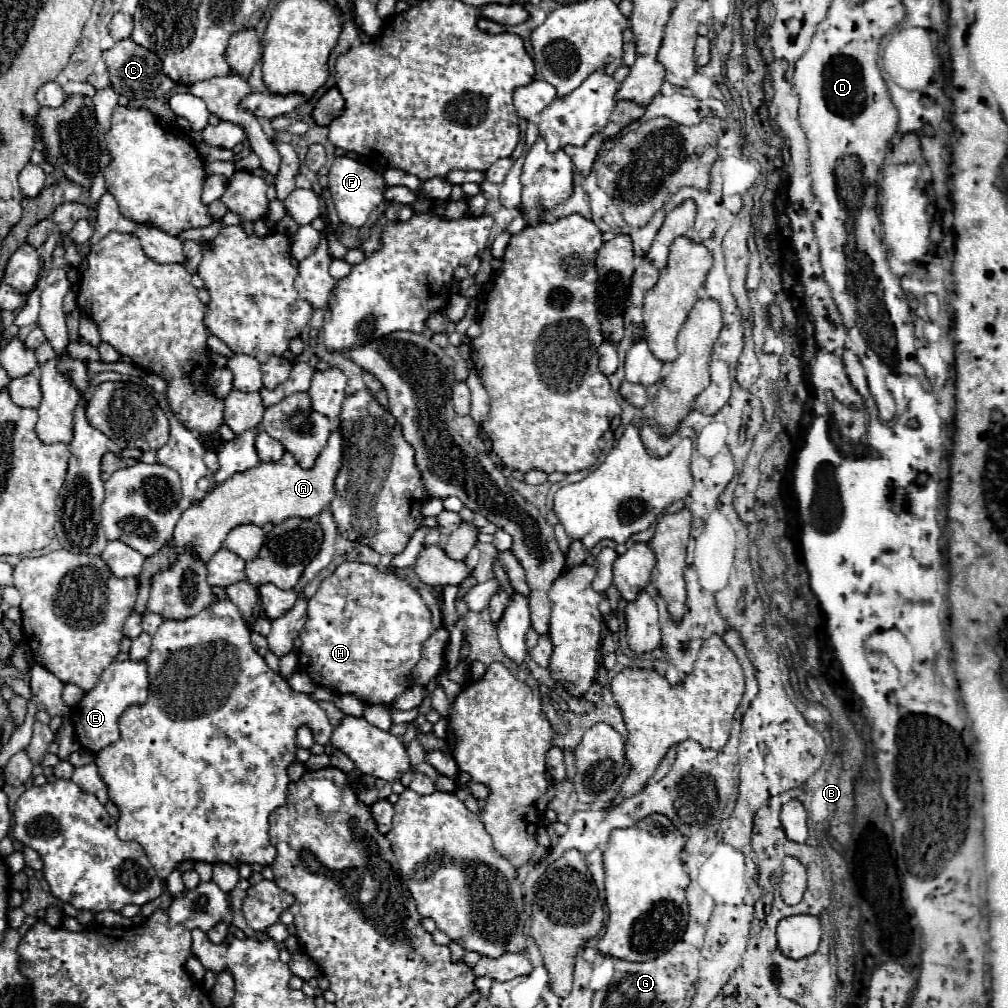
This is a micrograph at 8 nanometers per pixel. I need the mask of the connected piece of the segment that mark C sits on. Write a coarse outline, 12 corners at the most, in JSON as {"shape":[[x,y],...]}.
{"shape":[[119,40],[103,54],[115,92],[161,98],[175,86],[155,52]]}

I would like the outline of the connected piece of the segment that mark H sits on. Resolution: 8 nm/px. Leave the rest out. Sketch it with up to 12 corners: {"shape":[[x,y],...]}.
{"shape":[[343,562],[309,600],[299,668],[391,706],[433,634],[419,592]]}

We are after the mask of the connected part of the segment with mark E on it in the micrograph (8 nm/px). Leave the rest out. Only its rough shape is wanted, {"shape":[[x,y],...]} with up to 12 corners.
{"shape":[[113,662],[71,708],[79,742],[101,752],[147,700],[147,664]]}

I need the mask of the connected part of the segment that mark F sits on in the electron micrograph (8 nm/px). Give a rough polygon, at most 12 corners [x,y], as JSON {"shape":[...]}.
{"shape":[[341,156],[329,170],[337,216],[365,226],[383,202],[385,180]]}

